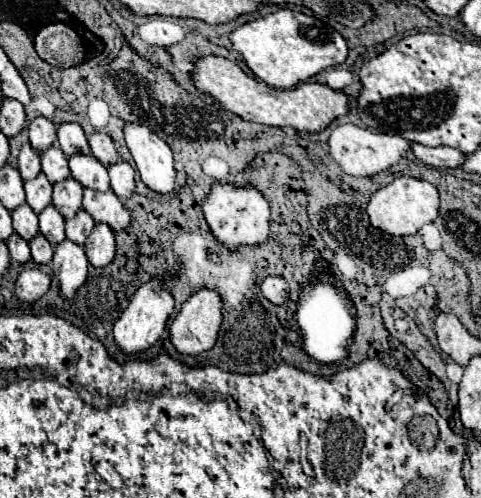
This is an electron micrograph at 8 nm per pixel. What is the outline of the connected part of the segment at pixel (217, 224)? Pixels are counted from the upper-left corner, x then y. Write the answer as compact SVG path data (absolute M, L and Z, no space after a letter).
M213 182L211 192L203 202L203 214L215 238L227 244L229 248L237 248L241 244L259 244L267 240L271 208L265 196L255 186L235 186L235 184Z

